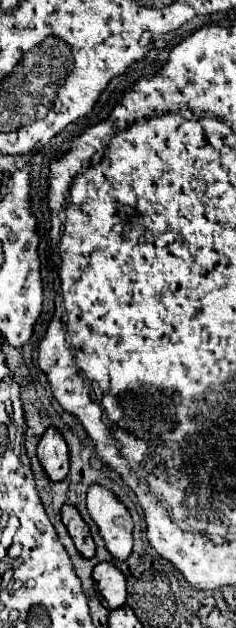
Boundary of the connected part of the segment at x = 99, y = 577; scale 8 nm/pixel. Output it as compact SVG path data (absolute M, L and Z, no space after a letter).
M99 563L93 569L93 589L103 597L105 603L101 603L107 611L119 609L125 605L127 587L125 587L125 575L113 565L113 563Z

